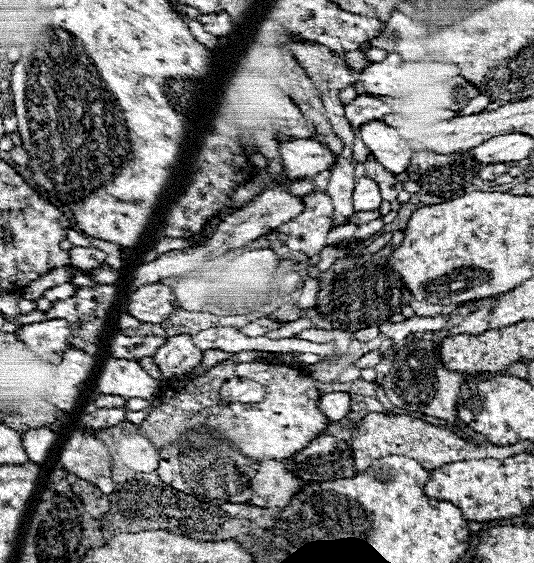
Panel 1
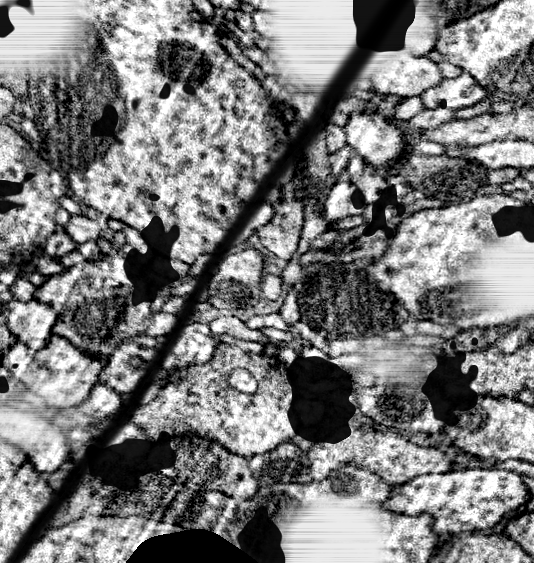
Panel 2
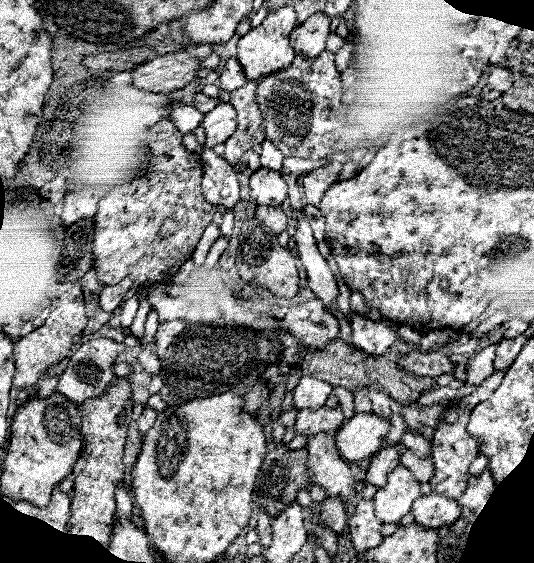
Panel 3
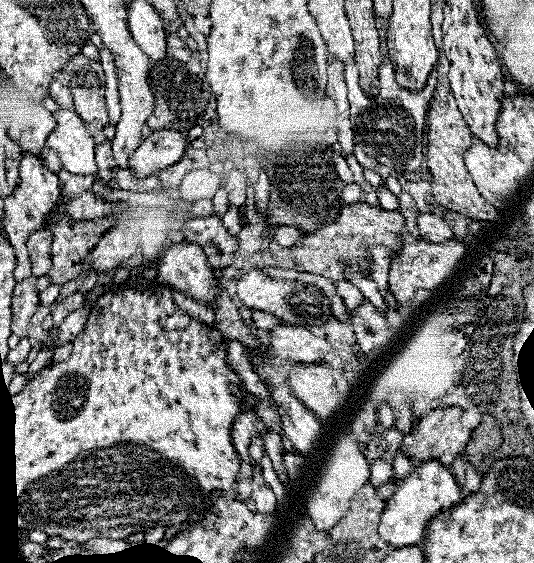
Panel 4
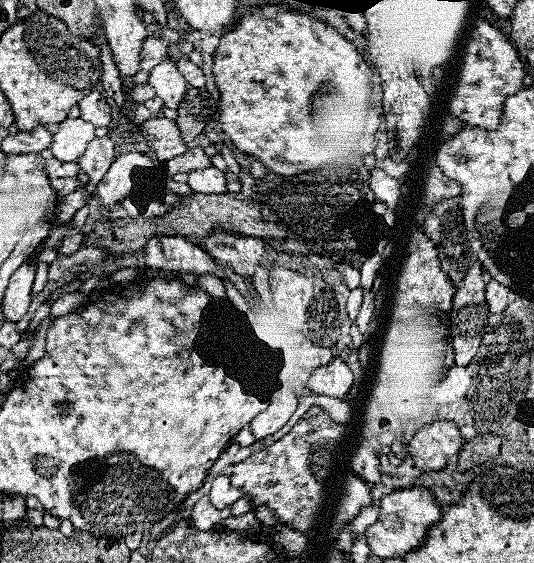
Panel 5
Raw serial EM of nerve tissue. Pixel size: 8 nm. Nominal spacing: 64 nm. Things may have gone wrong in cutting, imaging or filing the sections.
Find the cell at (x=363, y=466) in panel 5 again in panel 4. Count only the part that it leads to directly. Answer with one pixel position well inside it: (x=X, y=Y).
(x=362, y=425)

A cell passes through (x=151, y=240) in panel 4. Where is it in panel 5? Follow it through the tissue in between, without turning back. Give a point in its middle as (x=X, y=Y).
(x=172, y=253)

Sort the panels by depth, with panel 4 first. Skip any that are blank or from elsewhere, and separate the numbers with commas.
4, 1, 2, 3, 5

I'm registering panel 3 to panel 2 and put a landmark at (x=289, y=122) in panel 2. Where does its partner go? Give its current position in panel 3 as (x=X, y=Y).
(x=429, y=340)

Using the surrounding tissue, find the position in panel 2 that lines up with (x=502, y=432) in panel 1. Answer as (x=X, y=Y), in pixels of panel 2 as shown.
(x=497, y=450)

